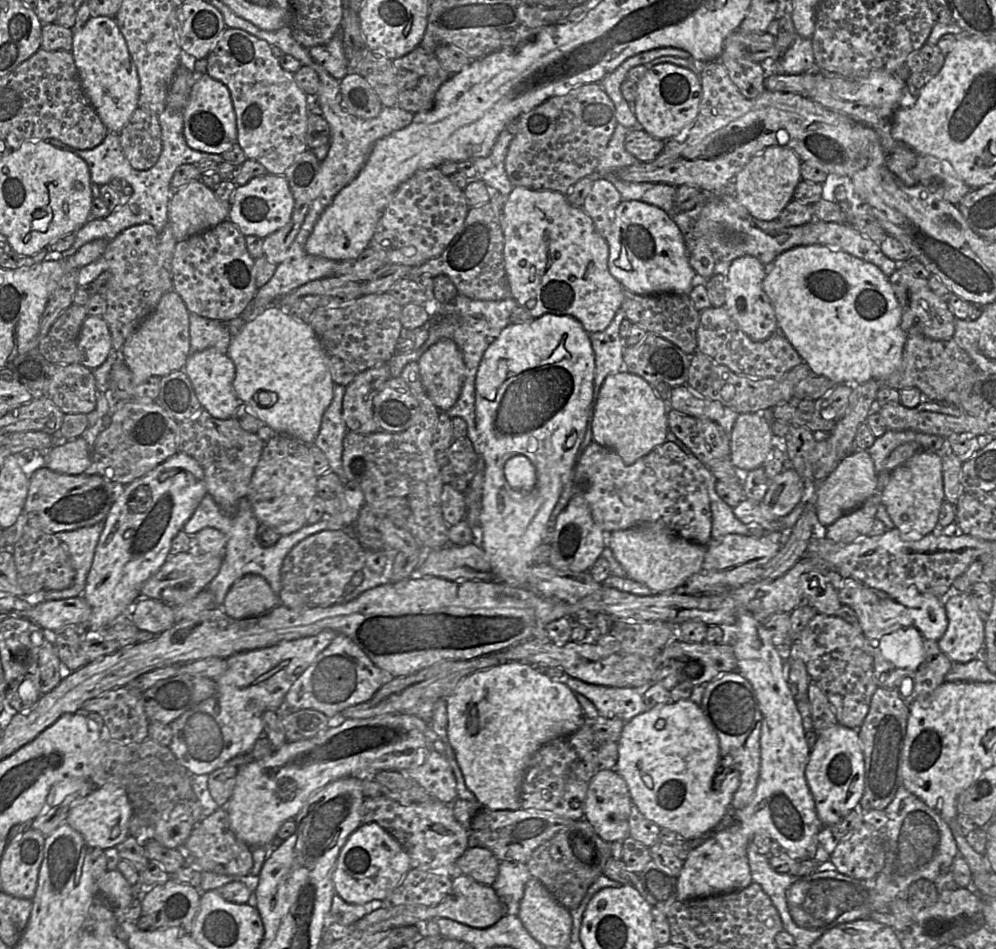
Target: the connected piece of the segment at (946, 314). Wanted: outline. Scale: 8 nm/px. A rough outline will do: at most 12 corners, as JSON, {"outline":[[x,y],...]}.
{"outline":[[902,264],[889,277],[901,328],[953,338],[947,302]]}

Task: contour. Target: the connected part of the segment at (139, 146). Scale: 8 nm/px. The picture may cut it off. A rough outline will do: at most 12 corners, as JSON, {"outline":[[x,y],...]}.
{"outline":[[137,108],[118,133],[136,170],[162,151],[159,116]]}

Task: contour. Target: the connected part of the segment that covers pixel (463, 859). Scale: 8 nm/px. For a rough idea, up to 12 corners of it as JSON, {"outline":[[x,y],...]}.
{"outline":[[470,847],[456,861],[463,874],[491,886],[499,860]]}

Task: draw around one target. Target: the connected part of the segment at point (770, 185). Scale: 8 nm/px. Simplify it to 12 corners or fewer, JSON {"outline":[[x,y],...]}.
{"outline":[[772,146],[736,174],[735,198],[775,221],[801,181],[801,160]]}

